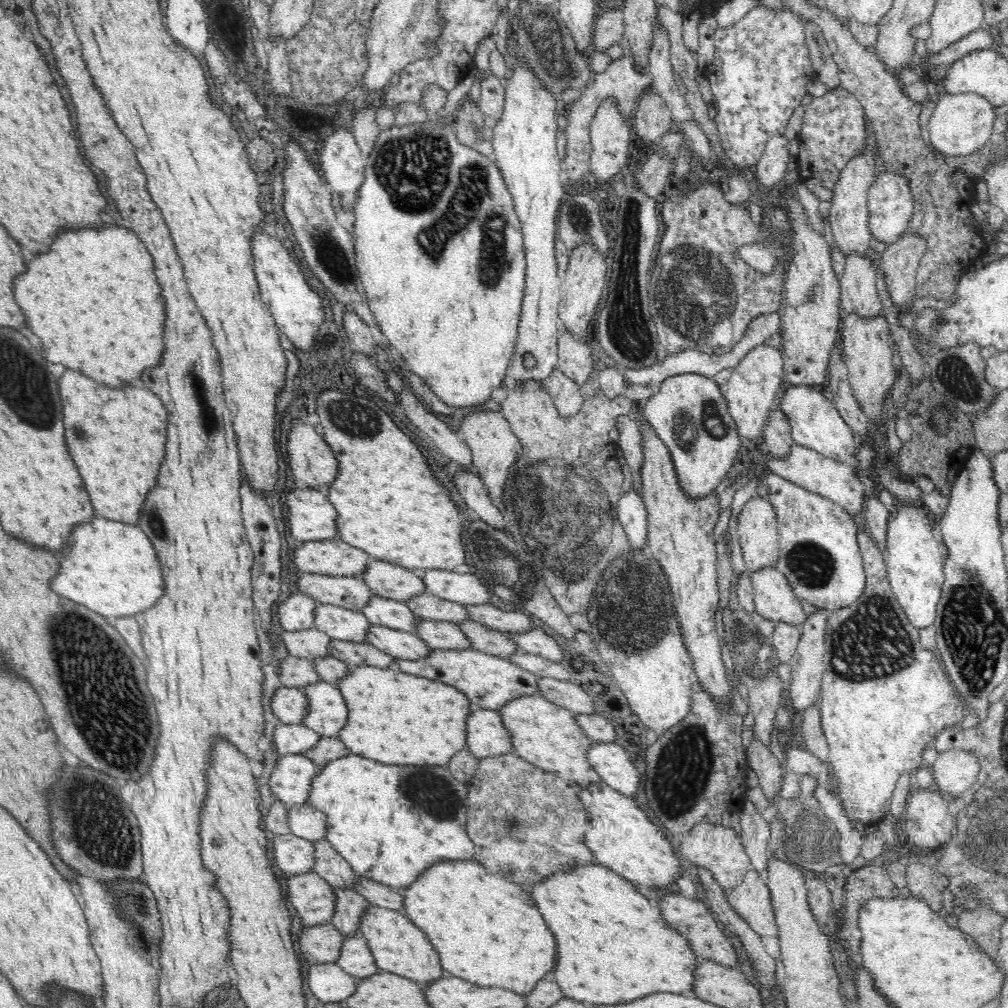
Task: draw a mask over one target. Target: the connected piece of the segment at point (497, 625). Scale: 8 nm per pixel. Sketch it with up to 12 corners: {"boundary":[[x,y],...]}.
{"boundary":[[491,603],[466,605],[473,621],[503,633],[532,629],[530,615]]}

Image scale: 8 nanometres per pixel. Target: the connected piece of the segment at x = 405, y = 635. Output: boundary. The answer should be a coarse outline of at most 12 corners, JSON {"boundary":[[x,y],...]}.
{"boundary":[[370,625],[366,643],[394,659],[432,650],[414,632]]}

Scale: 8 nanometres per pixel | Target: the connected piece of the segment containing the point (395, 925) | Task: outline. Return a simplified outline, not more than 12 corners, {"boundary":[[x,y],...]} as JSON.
{"boundary":[[404,912],[362,914],[382,973],[422,986],[446,976],[428,937]]}

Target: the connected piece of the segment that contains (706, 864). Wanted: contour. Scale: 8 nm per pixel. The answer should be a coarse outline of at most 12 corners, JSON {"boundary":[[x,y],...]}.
{"boundary":[[695,824],[681,840],[689,862],[725,892],[751,869],[741,837],[721,824]]}

